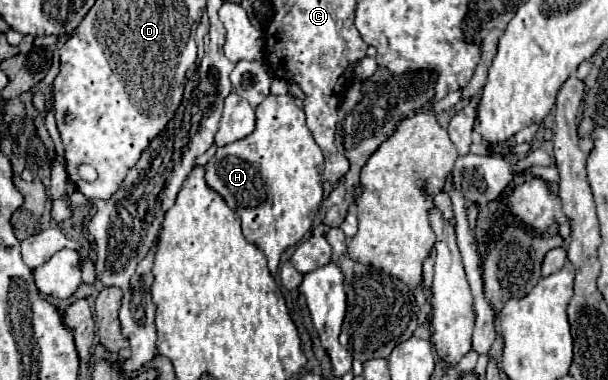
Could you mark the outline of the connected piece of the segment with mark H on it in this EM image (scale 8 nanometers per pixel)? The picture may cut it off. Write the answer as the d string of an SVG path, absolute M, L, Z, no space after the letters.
M269 94L269 98L265 98L265 102L261 102L255 108L255 116L257 116L257 126L247 138L237 140L229 146L217 148L215 156L205 164L205 170L207 170L205 180L213 190L217 190L225 198L227 206L241 216L245 238L249 242L257 244L265 252L269 270L275 276L281 254L289 246L295 246L305 236L305 232L311 228L313 216L317 214L317 210L321 206L321 200L323 200L323 178L321 178L323 154L305 124L303 108L299 108L293 102L291 94L285 94L285 96Z

